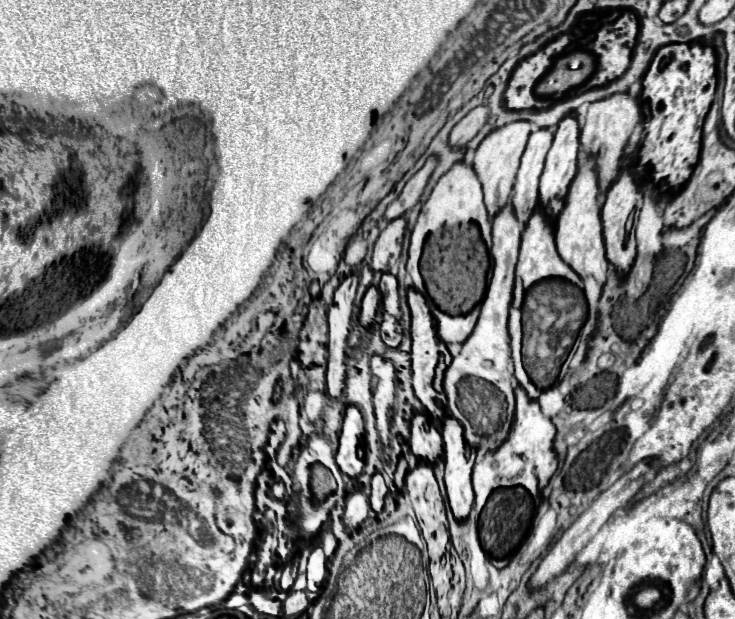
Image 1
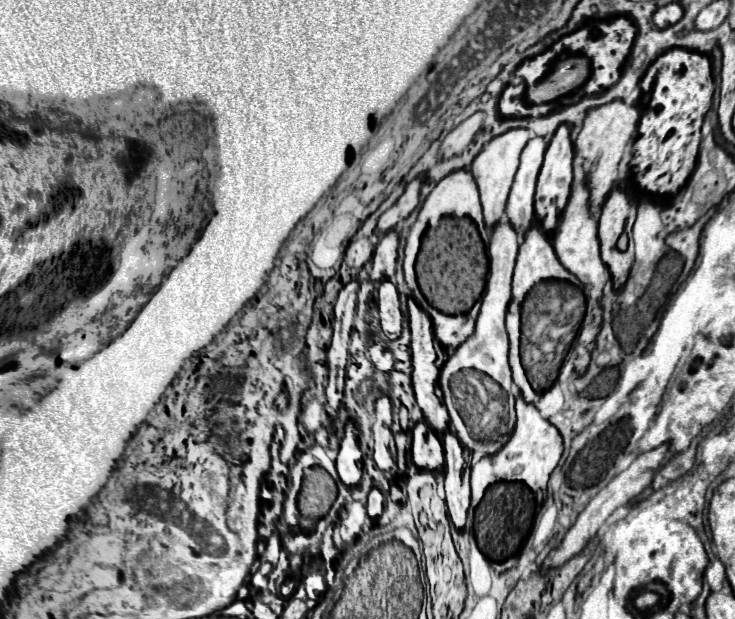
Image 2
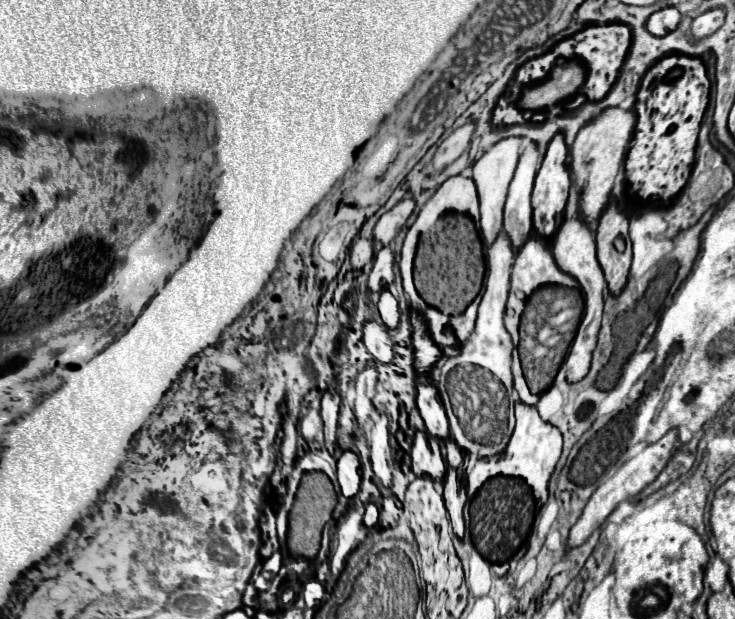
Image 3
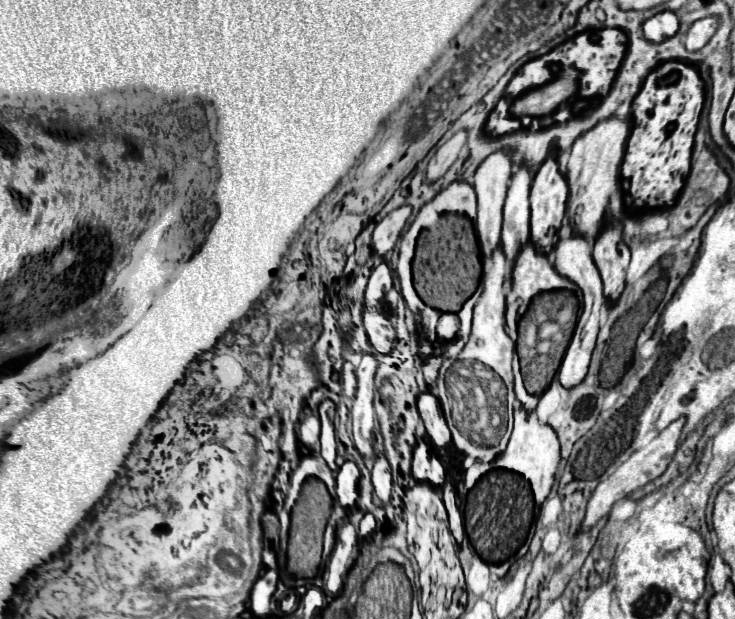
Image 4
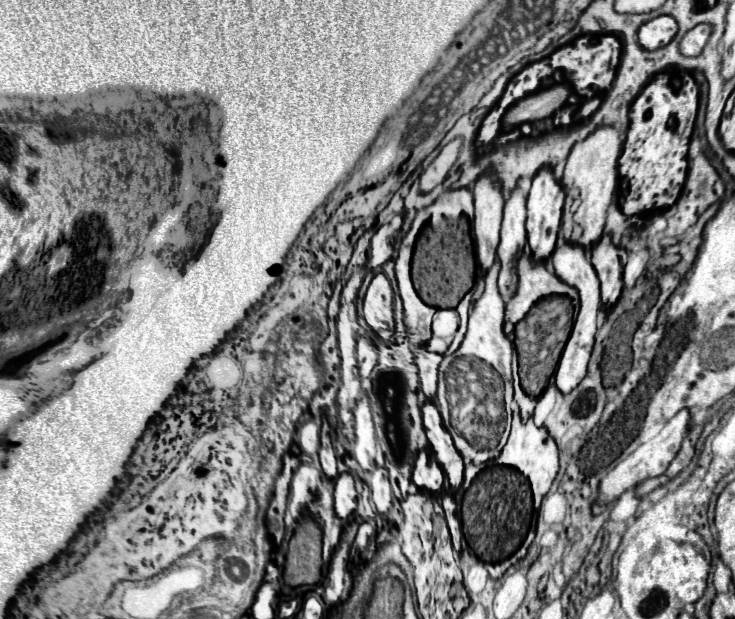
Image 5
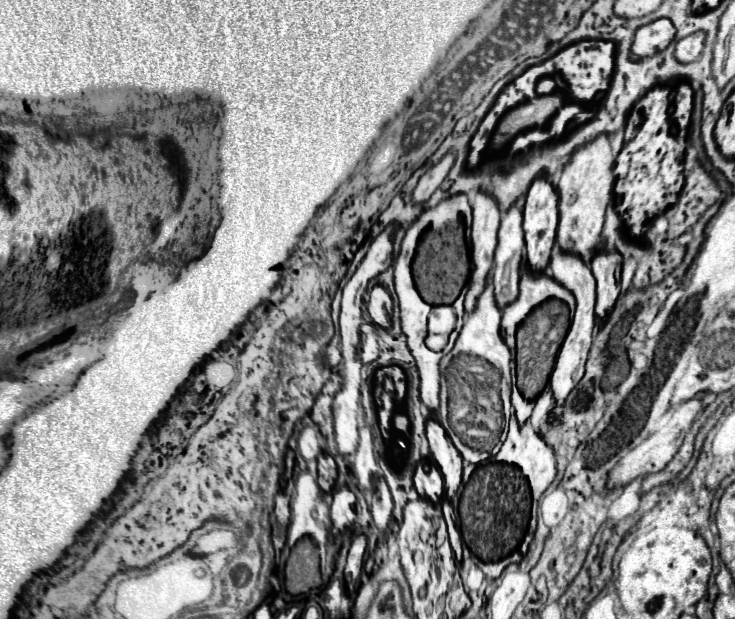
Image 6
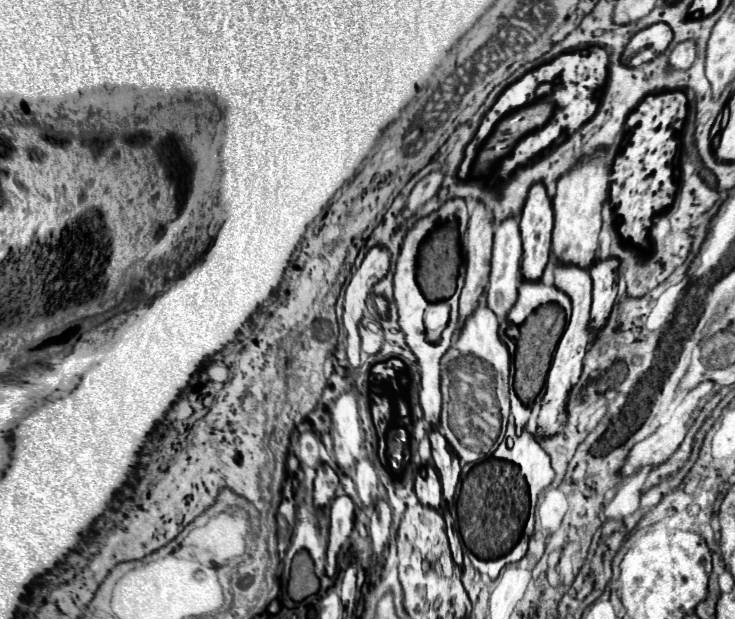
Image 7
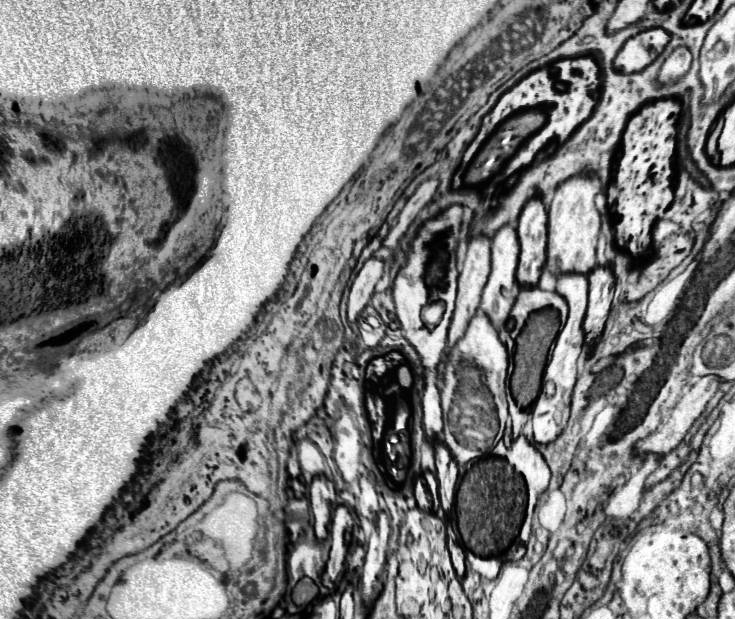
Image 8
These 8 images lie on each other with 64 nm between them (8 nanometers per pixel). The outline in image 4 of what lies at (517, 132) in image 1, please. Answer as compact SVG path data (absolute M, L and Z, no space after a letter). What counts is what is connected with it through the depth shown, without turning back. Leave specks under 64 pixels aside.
M496 152L492 156L488 156L476 170L472 186L476 190L476 198L478 198L478 220L476 220L476 234L478 234L478 242L480 242L480 250L482 256L486 258L488 252L494 252L500 244L500 228L502 228L502 206L504 206L504 198L506 198L506 188L512 176L512 160L506 152Z

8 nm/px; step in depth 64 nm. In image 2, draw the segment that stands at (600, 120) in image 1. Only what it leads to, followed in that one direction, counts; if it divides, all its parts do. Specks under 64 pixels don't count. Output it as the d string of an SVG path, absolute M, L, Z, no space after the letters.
M614 100L610 104L604 104L600 108L594 108L588 112L584 126L574 142L574 148L576 148L576 156L582 156L582 168L584 168L586 184L590 190L590 206L592 208L600 208L604 204L606 196L610 194L610 190L614 188L622 152L624 152L628 140L632 138L632 134L636 132L638 120L640 120L638 108L628 106L620 100Z

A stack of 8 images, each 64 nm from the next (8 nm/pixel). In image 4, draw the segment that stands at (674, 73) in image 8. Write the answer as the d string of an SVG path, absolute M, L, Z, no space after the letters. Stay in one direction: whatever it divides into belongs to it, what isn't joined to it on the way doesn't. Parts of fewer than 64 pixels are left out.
M704 18L704 20L698 20L690 26L688 34L686 34L686 40L684 40L684 46L686 50L690 52L698 52L704 48L704 44L712 38L712 34L716 32L718 28L718 18Z

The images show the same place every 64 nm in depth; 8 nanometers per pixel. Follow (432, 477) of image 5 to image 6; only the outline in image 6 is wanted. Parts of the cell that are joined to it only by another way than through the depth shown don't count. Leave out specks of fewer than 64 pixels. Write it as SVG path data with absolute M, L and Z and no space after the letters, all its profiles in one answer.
M424 460L418 464L416 474L414 474L414 488L416 492L426 498L432 500L434 504L442 502L442 494L444 494L444 480L440 470L436 468L434 462Z

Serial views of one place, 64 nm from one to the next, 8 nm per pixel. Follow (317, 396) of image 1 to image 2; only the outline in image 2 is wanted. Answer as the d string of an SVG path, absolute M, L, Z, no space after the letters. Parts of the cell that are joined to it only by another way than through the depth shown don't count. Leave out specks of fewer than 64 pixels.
M309 400L299 417L300 423L309 433L321 429L327 420L325 402L318 402L318 400Z

